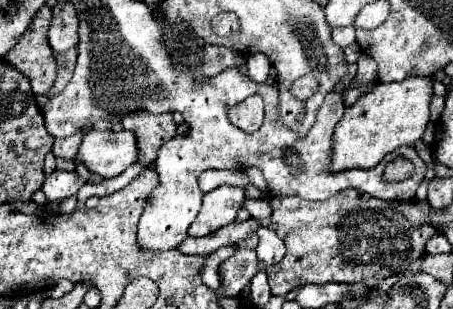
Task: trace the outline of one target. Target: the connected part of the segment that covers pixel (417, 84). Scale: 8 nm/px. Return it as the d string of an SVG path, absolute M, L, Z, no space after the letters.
M413 75L401 83L379 83L373 91L361 95L349 109L345 109L343 119L335 127L329 171L343 173L349 169L371 169L397 147L419 141L429 123L431 83L431 77Z

